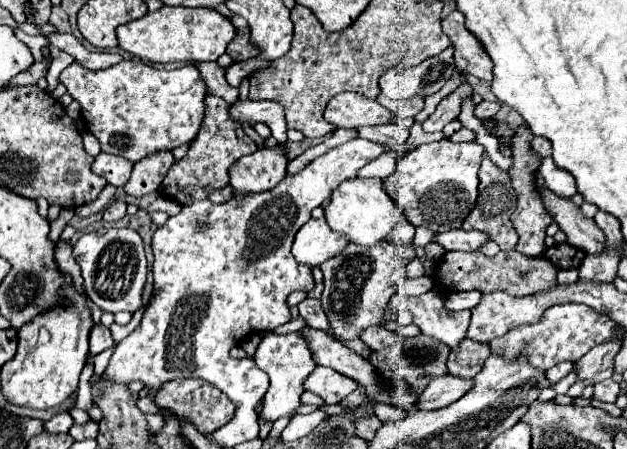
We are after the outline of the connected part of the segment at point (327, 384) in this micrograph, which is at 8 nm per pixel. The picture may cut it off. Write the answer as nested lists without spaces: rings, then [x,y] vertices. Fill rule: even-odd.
[[[317,366],[305,380],[305,390],[321,396],[323,404],[331,406],[331,404],[339,404],[351,392],[355,392],[357,382],[353,382],[351,378],[345,378],[343,374],[337,374],[331,368]]]

